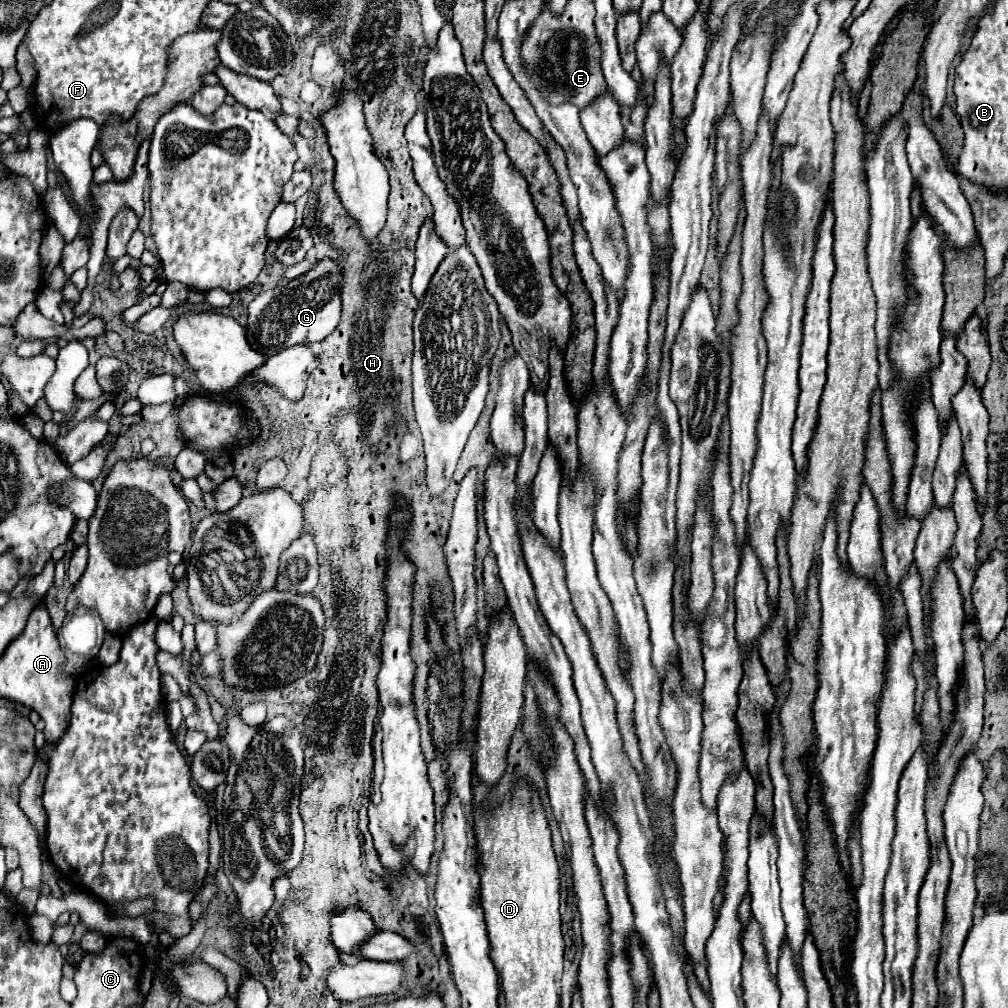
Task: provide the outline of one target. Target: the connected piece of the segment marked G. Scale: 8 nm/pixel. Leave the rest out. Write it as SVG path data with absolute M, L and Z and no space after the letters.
M334 259L318 261L306 275L280 283L260 293L248 307L248 341L262 355L272 357L294 343L316 343L326 339L340 323L342 313L342 267Z

